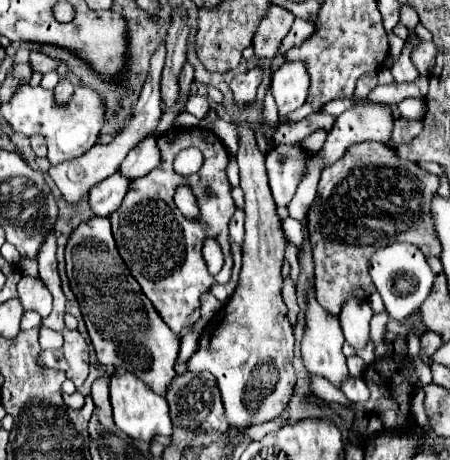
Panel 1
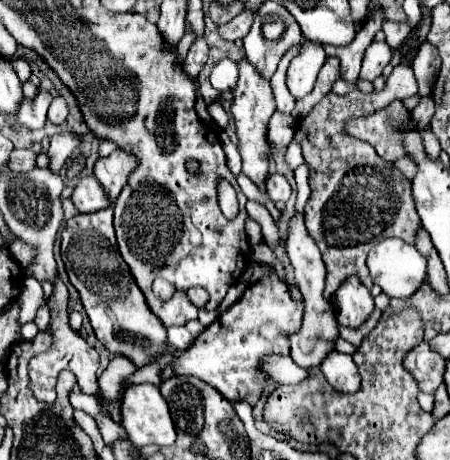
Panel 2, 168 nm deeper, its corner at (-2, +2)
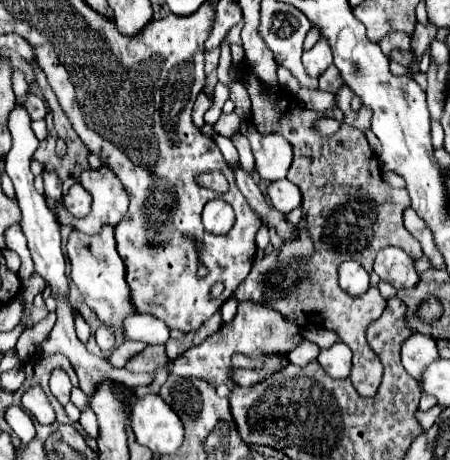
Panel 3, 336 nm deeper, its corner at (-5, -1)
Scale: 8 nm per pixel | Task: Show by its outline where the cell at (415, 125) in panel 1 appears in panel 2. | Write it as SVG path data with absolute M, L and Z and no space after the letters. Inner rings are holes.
M430 96L420 98L418 106L412 110L412 118L416 120L416 124L418 124L418 130L420 130L420 132L424 132L424 128L428 126L428 122L430 122L432 114L434 114L434 100L432 100Z

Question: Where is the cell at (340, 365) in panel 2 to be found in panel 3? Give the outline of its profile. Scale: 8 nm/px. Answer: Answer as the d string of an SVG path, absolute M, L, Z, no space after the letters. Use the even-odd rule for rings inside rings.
M337 341L329 349L323 349L317 361L333 379L345 379L351 371L351 349L345 343Z

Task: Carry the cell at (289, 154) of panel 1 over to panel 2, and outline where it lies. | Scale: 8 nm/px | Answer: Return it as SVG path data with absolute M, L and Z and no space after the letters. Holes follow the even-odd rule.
M272 174L266 180L266 190L268 190L268 198L272 202L278 202L278 200L286 202L290 198L290 194L292 194L292 188L290 188L286 176L282 176L282 174Z

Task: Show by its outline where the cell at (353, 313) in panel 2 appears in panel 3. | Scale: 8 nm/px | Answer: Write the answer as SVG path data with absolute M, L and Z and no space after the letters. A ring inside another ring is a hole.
M343 261L339 265L339 285L353 297L363 295L369 289L369 273L359 261Z

